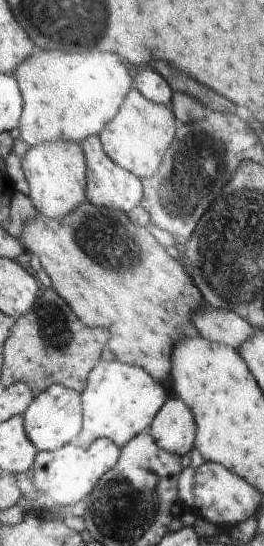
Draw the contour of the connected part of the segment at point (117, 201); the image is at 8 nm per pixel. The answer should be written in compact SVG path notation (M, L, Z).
M88 137L82 143L82 151L86 153L86 169L88 169L88 185L86 185L86 197L98 207L122 210L128 213L136 206L140 206L143 198L143 185L141 179L131 174L128 170L122 169L116 163L112 163L106 153L102 151L98 137Z

